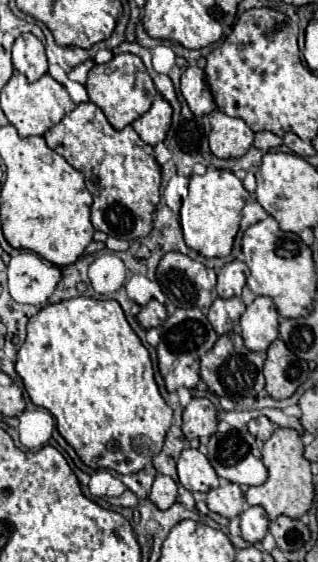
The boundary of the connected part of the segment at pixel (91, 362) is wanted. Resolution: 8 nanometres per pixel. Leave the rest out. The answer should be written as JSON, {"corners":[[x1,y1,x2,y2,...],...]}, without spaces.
{"corners":[[74,296,44,306,28,320,28,336,18,350,16,372,22,378,32,404,52,412,58,432,86,466,94,470,108,468,118,474,134,474,160,452,164,436,172,424,172,408,160,396,146,346,128,324,116,300]]}

